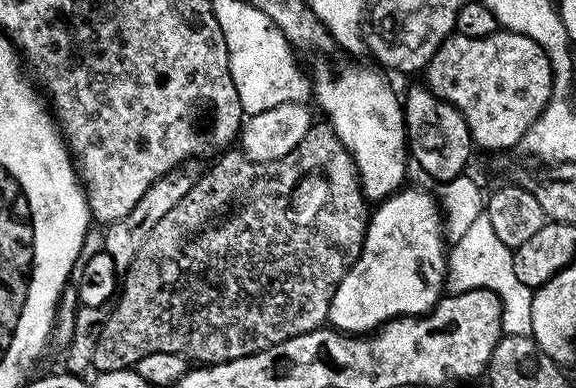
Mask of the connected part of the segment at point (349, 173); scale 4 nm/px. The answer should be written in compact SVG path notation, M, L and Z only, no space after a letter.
M314 123L303 142L299 142L299 146L291 150L291 154L283 154L283 158L275 158L271 162L255 162L240 150L226 151L218 155L213 162L213 169L203 173L201 177L198 175L189 193L175 206L171 206L171 210L167 210L167 214L155 225L155 230L147 234L147 238L139 246L135 262L131 262L131 266L123 273L119 295L115 300L117 305L112 305L107 322L101 327L95 342L93 368L97 372L133 368L143 358L147 358L147 354L179 354L184 356L186 361L196 362L201 366L222 364L244 356L253 356L256 352L267 350L279 342L287 342L299 334L307 334L328 321L329 307L336 287L353 263L360 258L366 225L371 215L370 205L361 190L361 180L357 176L353 156L339 140L335 130L329 127L328 123Z

